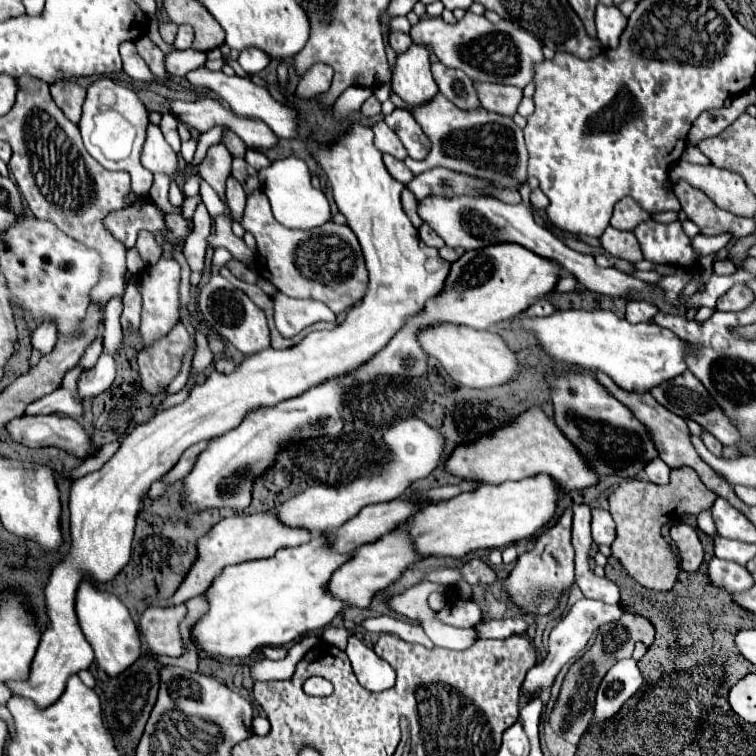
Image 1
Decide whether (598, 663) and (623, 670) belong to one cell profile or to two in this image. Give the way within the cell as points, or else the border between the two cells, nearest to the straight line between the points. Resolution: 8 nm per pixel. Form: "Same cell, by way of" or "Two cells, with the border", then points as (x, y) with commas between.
Two cells, with the border (590, 725), (594, 714), (597, 690), (603, 681), (604, 675), (619, 660), (632, 657)

